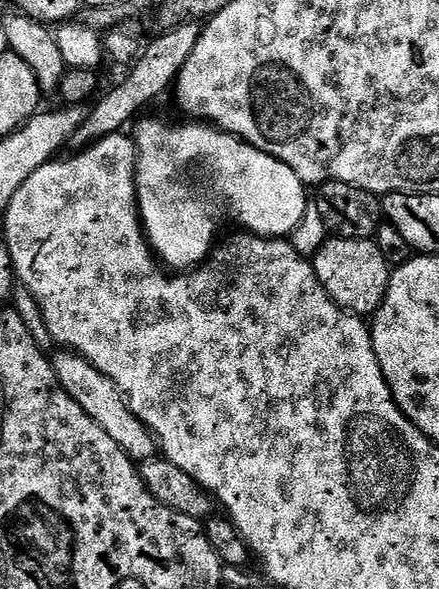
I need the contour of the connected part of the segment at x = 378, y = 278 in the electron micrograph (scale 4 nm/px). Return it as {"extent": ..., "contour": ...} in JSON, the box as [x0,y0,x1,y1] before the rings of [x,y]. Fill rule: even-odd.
{"extent":[312,239,392,317],"contour":[[[327,239],[322,249],[313,256],[312,263],[320,286],[324,286],[332,302],[353,316],[373,317],[384,302],[392,269],[384,262],[384,254],[380,254],[374,240]]]}

